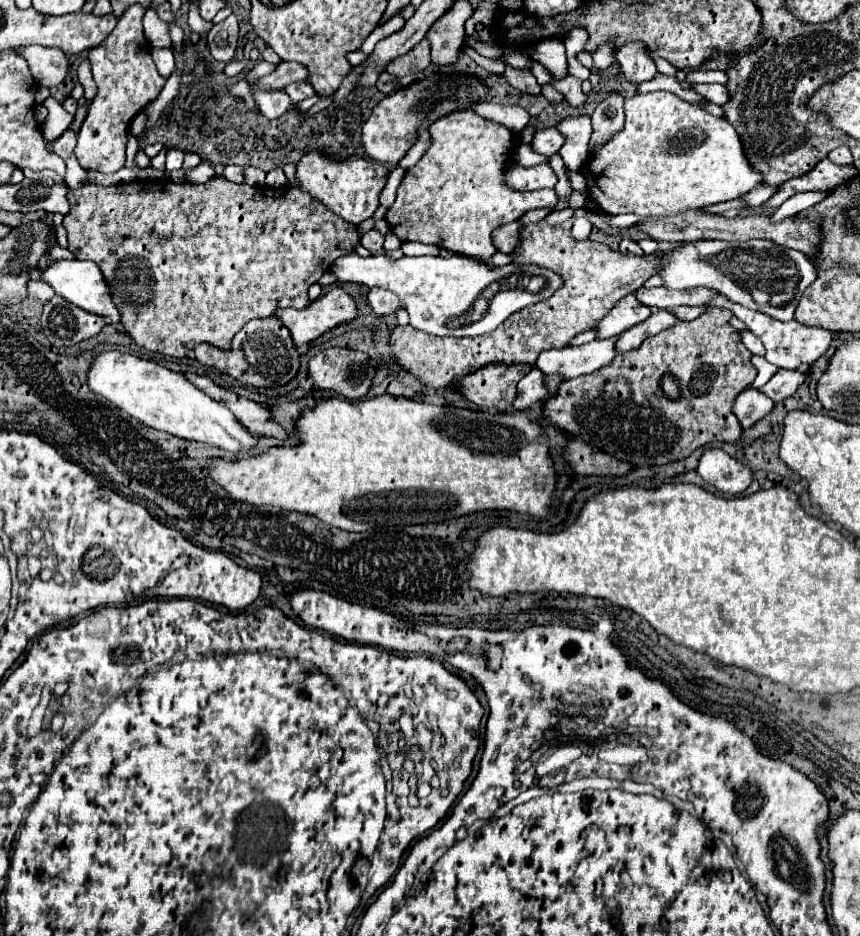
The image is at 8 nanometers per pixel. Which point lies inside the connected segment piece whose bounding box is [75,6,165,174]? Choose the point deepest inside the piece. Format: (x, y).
(125, 73)

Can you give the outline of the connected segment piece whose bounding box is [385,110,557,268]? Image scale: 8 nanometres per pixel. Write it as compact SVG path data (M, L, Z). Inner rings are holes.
M457 110L447 116L441 116L437 122L431 124L431 148L427 154L411 168L407 168L407 174L399 186L397 198L387 210L385 220L391 224L393 234L401 242L423 242L423 244L433 244L445 250L451 250L459 256L475 258L483 262L485 266L493 268L491 256L497 252L492 243L491 233L497 226L519 220L525 212L541 206L551 206L557 204L557 194L555 190L537 190L537 192L515 192L509 186L505 186L503 172L507 168L507 163L512 158L512 148L515 144L515 134L501 126L495 124L487 118L477 116L473 110Z

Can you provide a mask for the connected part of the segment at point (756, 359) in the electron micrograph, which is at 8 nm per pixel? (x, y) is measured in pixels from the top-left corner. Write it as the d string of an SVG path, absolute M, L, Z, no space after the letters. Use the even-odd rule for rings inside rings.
M753 356L751 362L753 362L753 366L757 368L757 378L755 378L755 382L753 382L753 388L761 388L761 386L765 386L765 384L769 382L769 378L777 372L777 366L769 364L763 356Z

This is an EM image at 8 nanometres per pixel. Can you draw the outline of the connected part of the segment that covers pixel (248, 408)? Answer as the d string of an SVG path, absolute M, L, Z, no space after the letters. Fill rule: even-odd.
M187 374L187 378L199 390L203 390L207 396L211 396L213 400L225 404L235 414L235 418L243 426L247 426L255 436L273 436L277 440L285 440L287 438L287 430L271 420L271 414L269 414L267 406L261 406L261 404L257 404L257 402L253 402L249 398L243 398L243 396L237 396L235 392L219 388L205 376Z

